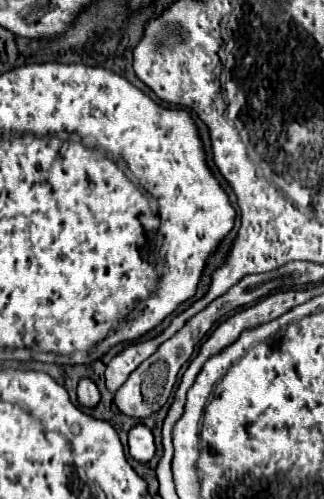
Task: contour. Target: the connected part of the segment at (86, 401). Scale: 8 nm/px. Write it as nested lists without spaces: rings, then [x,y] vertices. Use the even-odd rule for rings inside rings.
[[[80,378],[78,382],[78,402],[82,406],[96,406],[100,400],[100,392],[96,388],[96,384],[90,378]]]

